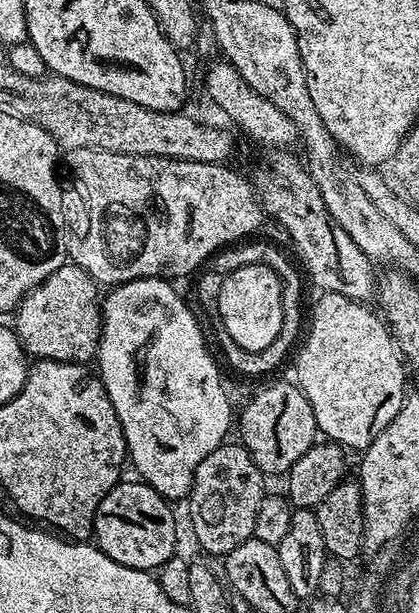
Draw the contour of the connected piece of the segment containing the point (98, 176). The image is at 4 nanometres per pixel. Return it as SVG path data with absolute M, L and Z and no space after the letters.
M76 149L66 151L64 155L64 190L62 192L62 209L66 213L66 230L68 232L68 255L80 269L84 269L99 285L117 285L133 279L165 279L173 280L173 275L186 275L189 271L197 272L203 266L202 262L219 249L227 245L237 244L245 240L264 220L264 208L258 198L258 192L252 186L251 180L237 175L230 165L221 163L201 163L200 161L184 161L183 159L165 159L155 155L125 155L111 151L96 149Z

